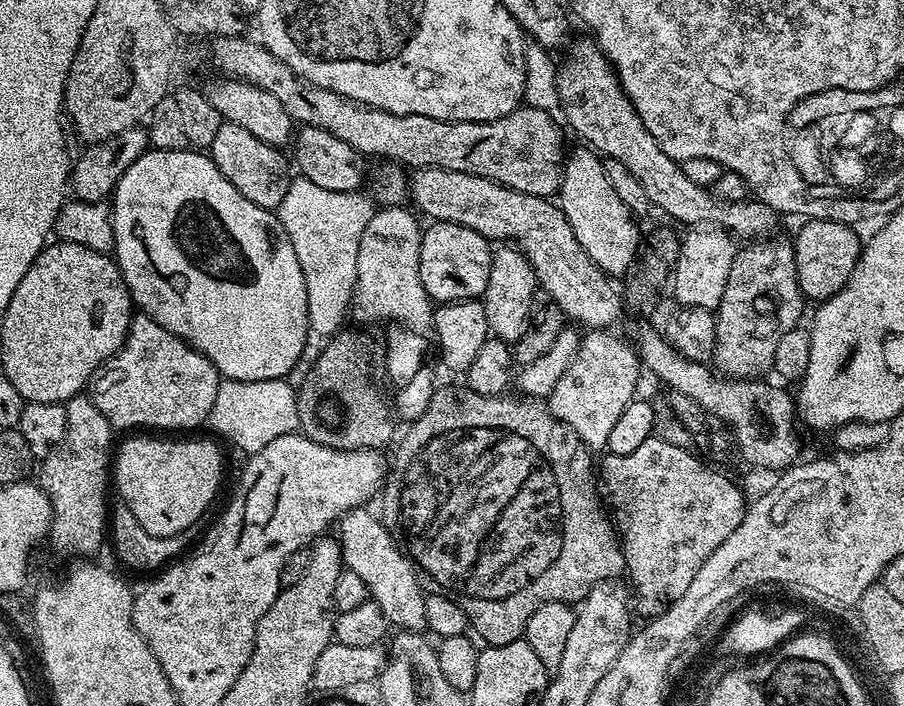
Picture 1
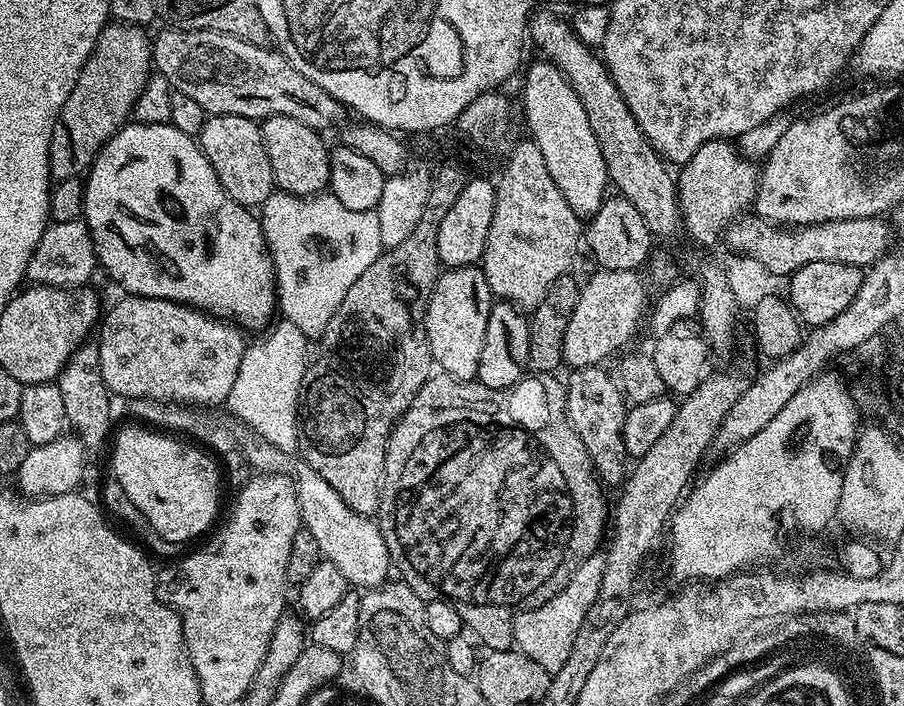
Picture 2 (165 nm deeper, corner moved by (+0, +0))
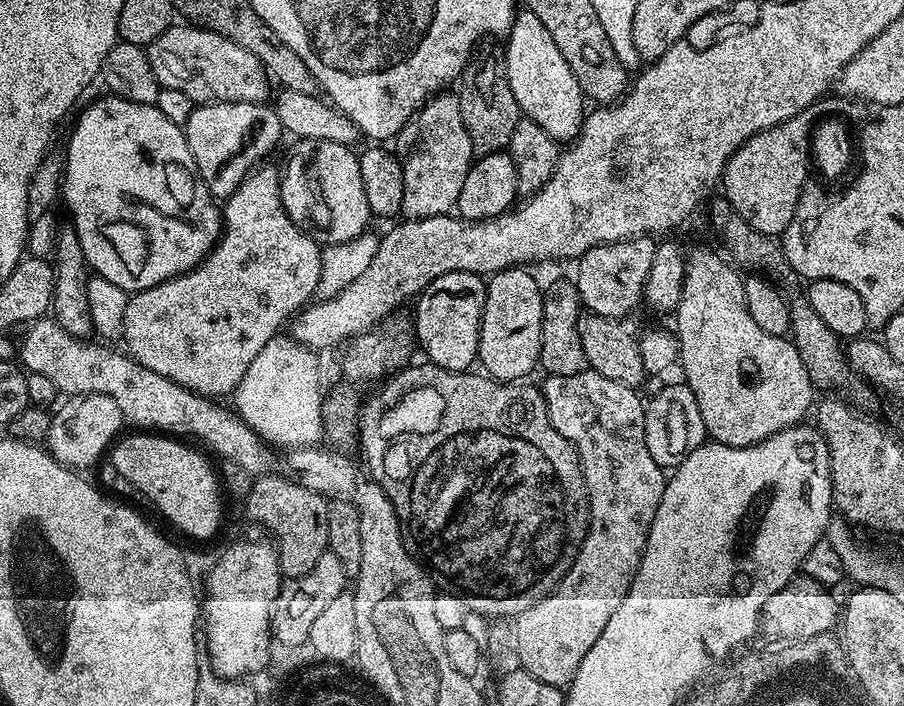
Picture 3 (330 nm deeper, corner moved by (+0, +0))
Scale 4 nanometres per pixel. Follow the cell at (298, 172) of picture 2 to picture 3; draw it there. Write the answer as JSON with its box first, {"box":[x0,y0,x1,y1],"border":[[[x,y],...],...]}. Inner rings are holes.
{"box":[310,141,373,244],"border":[[[315,141],[313,152],[310,152],[310,172],[314,177],[314,188],[318,193],[319,203],[324,203],[324,208],[328,211],[328,240],[333,244],[350,242],[358,238],[362,233],[369,231],[370,224],[368,220],[373,219],[370,210],[370,202],[366,202],[366,190],[362,187],[362,172],[360,170],[360,157],[347,144],[338,142]]]}

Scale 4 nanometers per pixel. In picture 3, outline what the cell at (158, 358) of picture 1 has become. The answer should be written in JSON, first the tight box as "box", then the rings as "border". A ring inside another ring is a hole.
{"box":[122,163,322,398],"border":[[[265,163],[252,169],[252,173],[234,190],[234,194],[226,197],[222,204],[222,231],[220,239],[217,240],[208,257],[197,264],[196,267],[184,272],[181,276],[170,278],[153,288],[147,288],[141,292],[129,295],[126,306],[126,318],[124,319],[124,335],[122,337],[123,347],[127,355],[133,360],[137,360],[146,370],[154,370],[154,374],[162,374],[162,378],[170,378],[174,383],[181,384],[182,387],[195,392],[197,396],[207,396],[209,398],[220,398],[227,394],[235,393],[238,382],[242,382],[242,374],[246,374],[246,369],[250,367],[250,362],[254,362],[258,350],[270,342],[281,331],[280,328],[289,323],[297,312],[301,311],[317,295],[320,287],[320,275],[322,274],[322,262],[320,261],[321,245],[316,245],[310,237],[303,231],[301,225],[295,224],[287,216],[283,208],[283,200],[280,197],[281,169],[274,165]]]}

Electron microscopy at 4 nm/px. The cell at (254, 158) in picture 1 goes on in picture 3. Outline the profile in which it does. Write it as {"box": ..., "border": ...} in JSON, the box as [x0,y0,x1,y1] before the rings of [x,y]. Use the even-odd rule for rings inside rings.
{"box":[182,102,282,198],"border":[[[218,102],[217,104],[197,104],[193,107],[188,121],[182,125],[184,137],[190,146],[190,154],[194,158],[194,166],[198,166],[198,174],[213,197],[226,198],[242,186],[252,169],[257,167],[271,154],[276,143],[282,137],[280,119],[271,103],[255,104],[254,102]]]}

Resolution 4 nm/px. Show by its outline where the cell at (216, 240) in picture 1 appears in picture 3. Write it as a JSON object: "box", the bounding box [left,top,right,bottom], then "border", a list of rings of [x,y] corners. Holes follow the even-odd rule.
{"box":[62,94,222,294],"border":[[[104,94],[101,100],[94,101],[89,108],[82,108],[79,109],[80,117],[77,118],[76,125],[73,126],[72,133],[68,136],[68,153],[63,153],[62,156],[64,165],[62,200],[68,203],[68,212],[72,215],[70,224],[76,229],[89,269],[95,275],[106,278],[106,282],[114,282],[114,286],[118,286],[124,292],[135,294],[158,286],[175,276],[181,276],[197,264],[201,264],[220,239],[222,212],[212,193],[205,186],[204,179],[198,174],[198,166],[194,166],[194,158],[190,154],[190,146],[184,137],[183,127],[170,122],[170,118],[164,117],[162,110],[158,110],[155,104],[130,102],[126,98],[111,94]]]}

